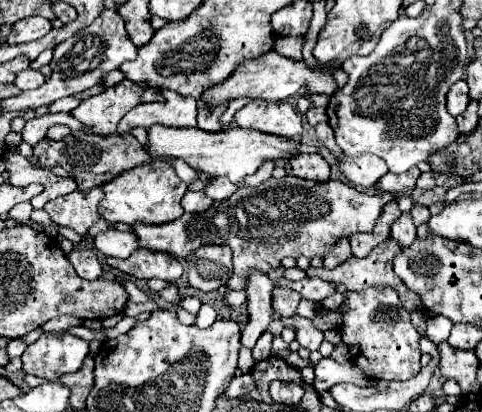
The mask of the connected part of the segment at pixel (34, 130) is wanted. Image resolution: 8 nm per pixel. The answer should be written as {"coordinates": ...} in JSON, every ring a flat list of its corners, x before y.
{"coordinates":[[45,114,45,116,39,116,39,118,31,118,25,122,25,128,23,128,23,140,29,142,31,146,35,146,39,140,43,140,47,136,47,130,53,126,53,124,65,124,69,126,73,132,85,132,89,134,91,130,89,128,83,128,79,120,73,120,71,114]]}

